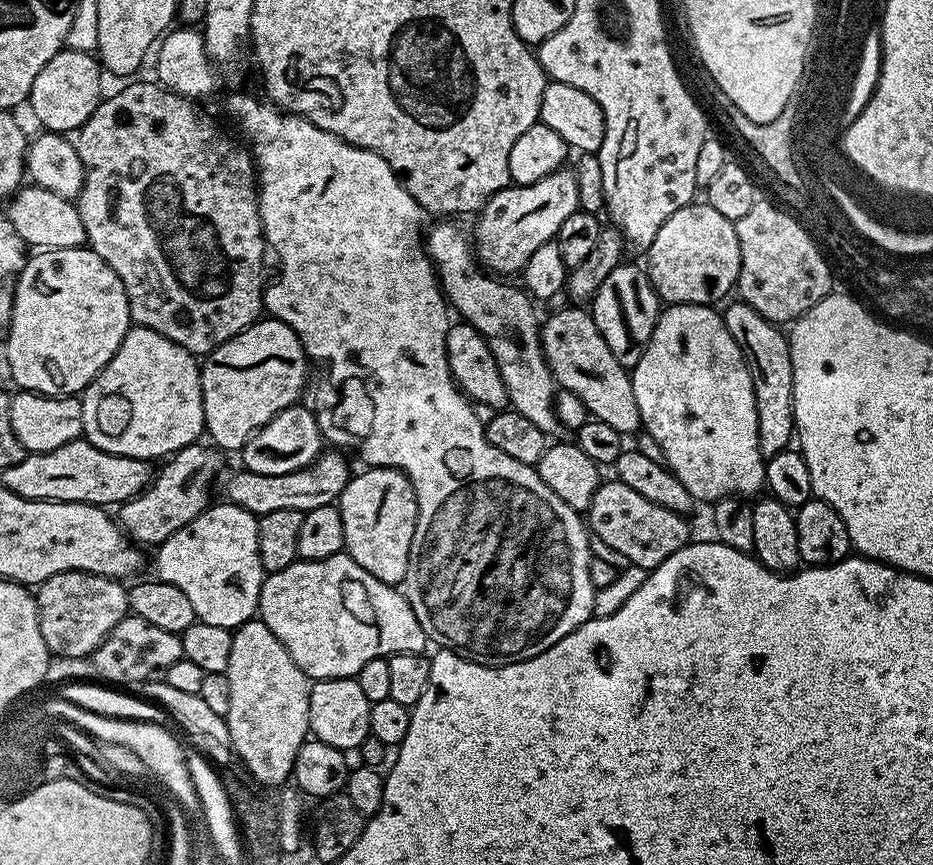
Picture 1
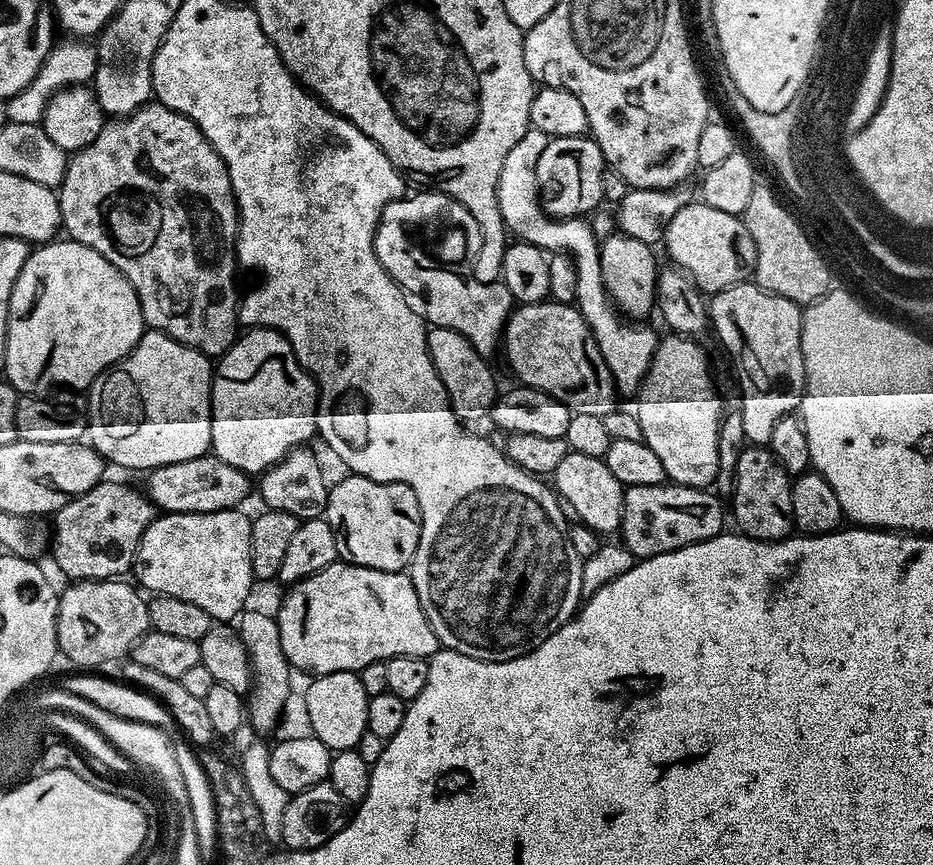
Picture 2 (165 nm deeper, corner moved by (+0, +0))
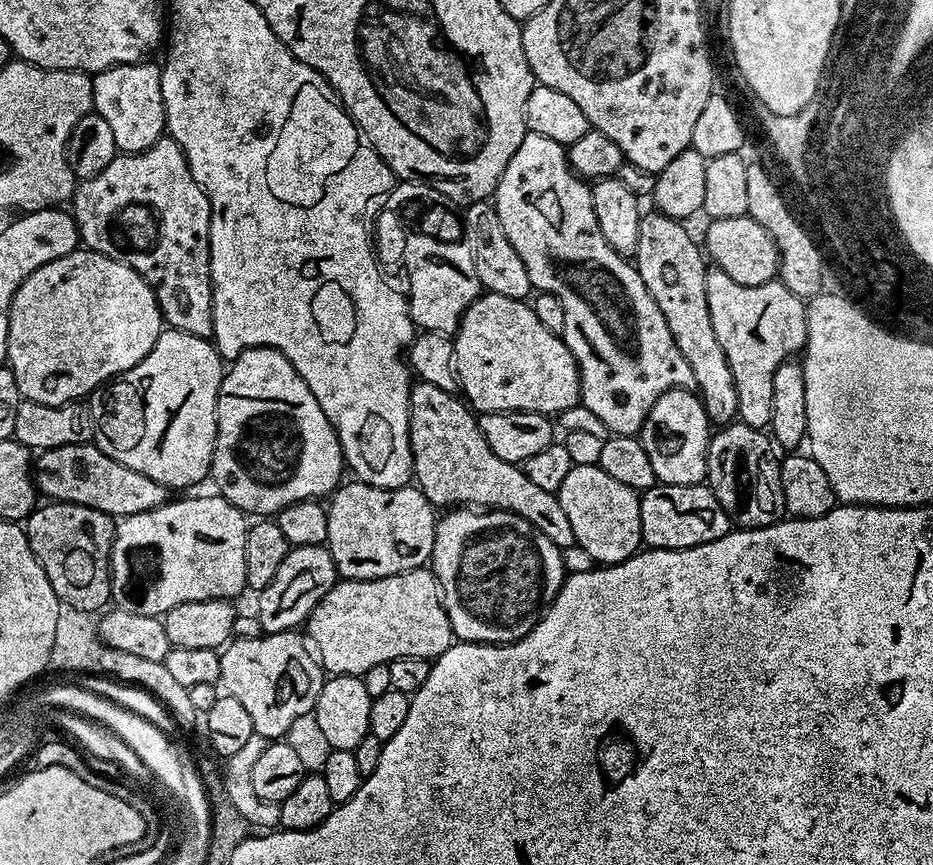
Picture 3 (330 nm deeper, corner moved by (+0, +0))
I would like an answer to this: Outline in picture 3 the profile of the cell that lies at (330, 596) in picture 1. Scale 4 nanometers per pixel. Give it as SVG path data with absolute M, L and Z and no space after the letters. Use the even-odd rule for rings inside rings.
M428 566L377 580L341 579L312 611L307 628L325 673L333 676L363 677L370 666L407 656L435 658L454 643L440 583Z

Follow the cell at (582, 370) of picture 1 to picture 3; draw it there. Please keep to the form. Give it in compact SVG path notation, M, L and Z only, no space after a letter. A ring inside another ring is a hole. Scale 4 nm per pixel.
M489 291L481 294L464 311L460 326L454 333L454 363L459 391L464 391L463 399L480 414L541 412L551 417L581 403L580 368L575 358L557 333L546 330L546 326L538 322L538 314L534 314L531 303L524 300L506 298Z

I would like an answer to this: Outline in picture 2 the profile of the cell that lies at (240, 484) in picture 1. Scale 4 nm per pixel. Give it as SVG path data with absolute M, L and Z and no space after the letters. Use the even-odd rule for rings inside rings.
M214 454L153 468L150 476L152 476L151 499L165 513L221 512L227 508L239 509L240 503L254 492L253 481L252 484L248 481L251 480L249 473L222 462Z

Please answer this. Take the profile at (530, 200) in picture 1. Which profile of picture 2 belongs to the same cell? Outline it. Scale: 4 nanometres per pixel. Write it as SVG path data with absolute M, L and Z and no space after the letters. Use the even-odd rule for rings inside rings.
M591 135L553 136L549 139L546 150L536 159L536 191L540 198L540 206L551 219L557 222L568 222L573 218L584 218L587 212L595 210L599 204L605 203L602 194L602 178L606 171L604 155Z

